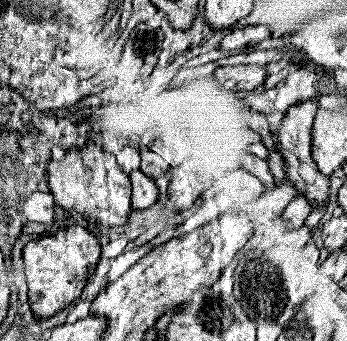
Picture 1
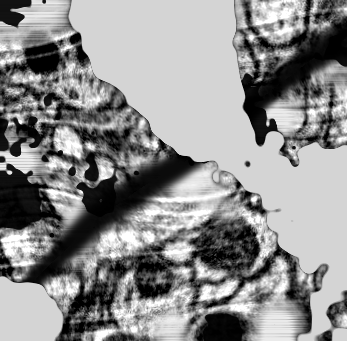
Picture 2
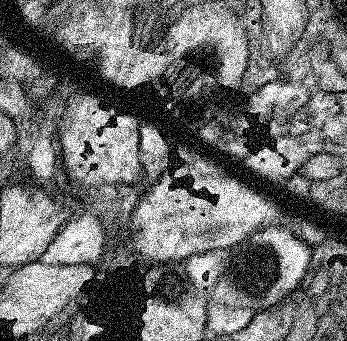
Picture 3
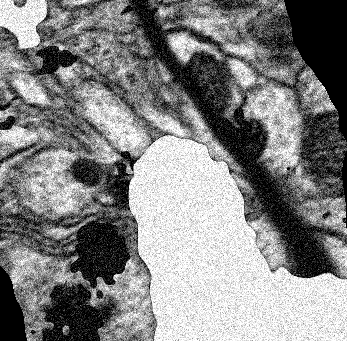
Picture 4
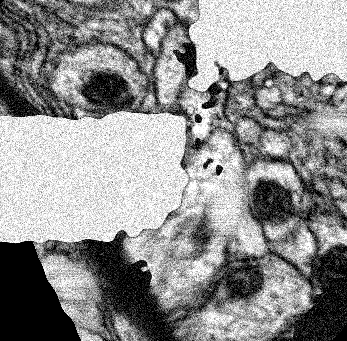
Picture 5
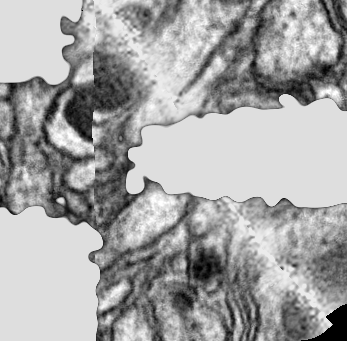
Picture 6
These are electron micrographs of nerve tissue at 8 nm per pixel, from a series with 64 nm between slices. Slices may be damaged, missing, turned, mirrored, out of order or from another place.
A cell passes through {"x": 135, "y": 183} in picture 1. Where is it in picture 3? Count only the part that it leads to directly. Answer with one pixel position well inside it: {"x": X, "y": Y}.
{"x": 153, "y": 143}

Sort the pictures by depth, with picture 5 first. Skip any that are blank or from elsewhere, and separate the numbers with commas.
5, 3, 2, 4, 6, 1

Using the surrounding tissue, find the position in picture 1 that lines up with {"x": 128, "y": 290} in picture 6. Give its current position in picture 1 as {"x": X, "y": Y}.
{"x": 226, "y": 39}

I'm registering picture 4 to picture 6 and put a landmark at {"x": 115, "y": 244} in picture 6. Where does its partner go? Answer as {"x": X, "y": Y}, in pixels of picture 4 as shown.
{"x": 89, "y": 95}

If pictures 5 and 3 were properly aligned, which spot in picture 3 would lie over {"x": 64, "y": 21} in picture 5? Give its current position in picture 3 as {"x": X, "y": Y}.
{"x": 247, "y": 0}

